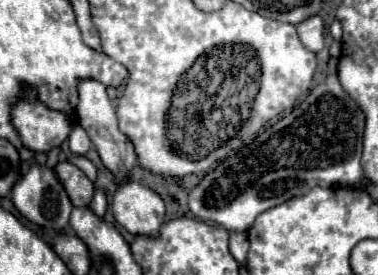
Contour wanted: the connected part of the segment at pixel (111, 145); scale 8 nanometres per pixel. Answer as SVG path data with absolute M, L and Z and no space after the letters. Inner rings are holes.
M81 79L77 83L77 93L79 93L79 103L77 103L77 123L87 131L89 139L93 141L93 145L99 151L99 157L103 161L103 165L113 171L119 177L127 177L131 167L137 165L135 159L135 151L131 147L131 141L119 131L117 127L117 117L115 117L115 105L113 101L107 97L105 85L99 83L97 79Z

